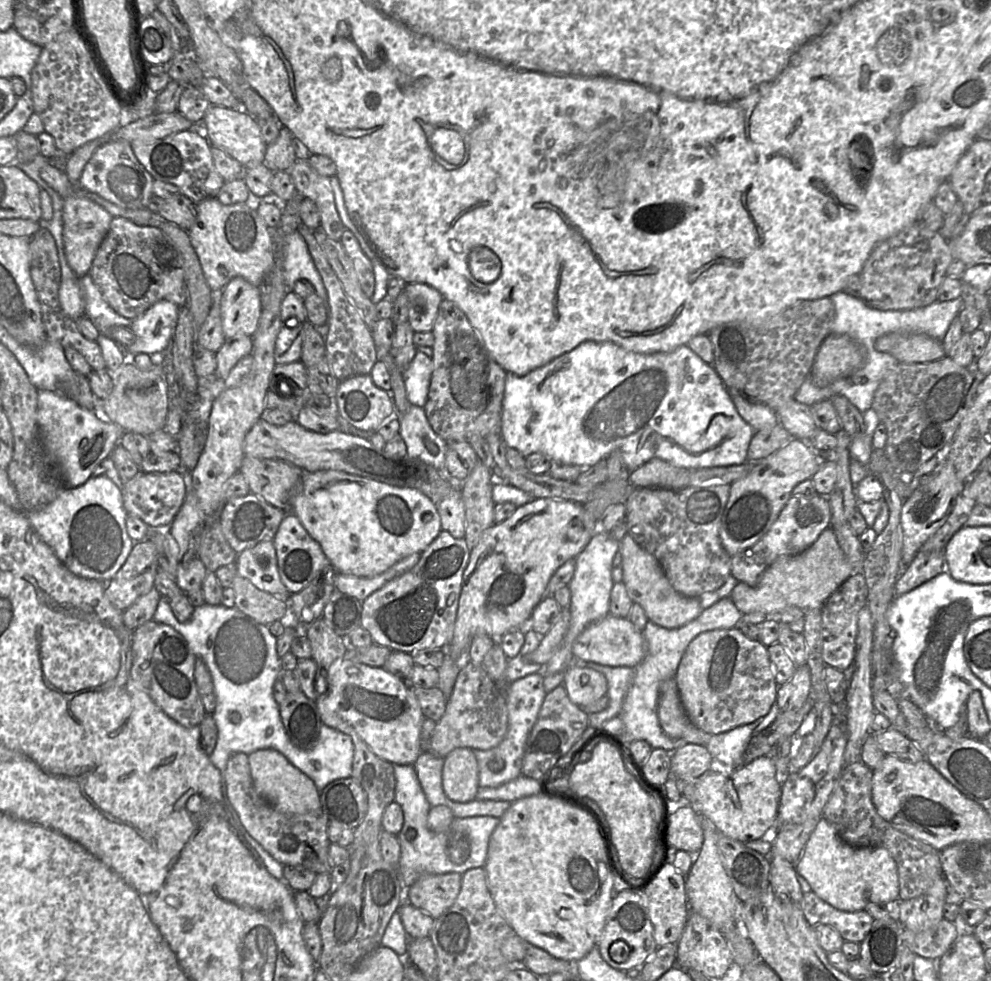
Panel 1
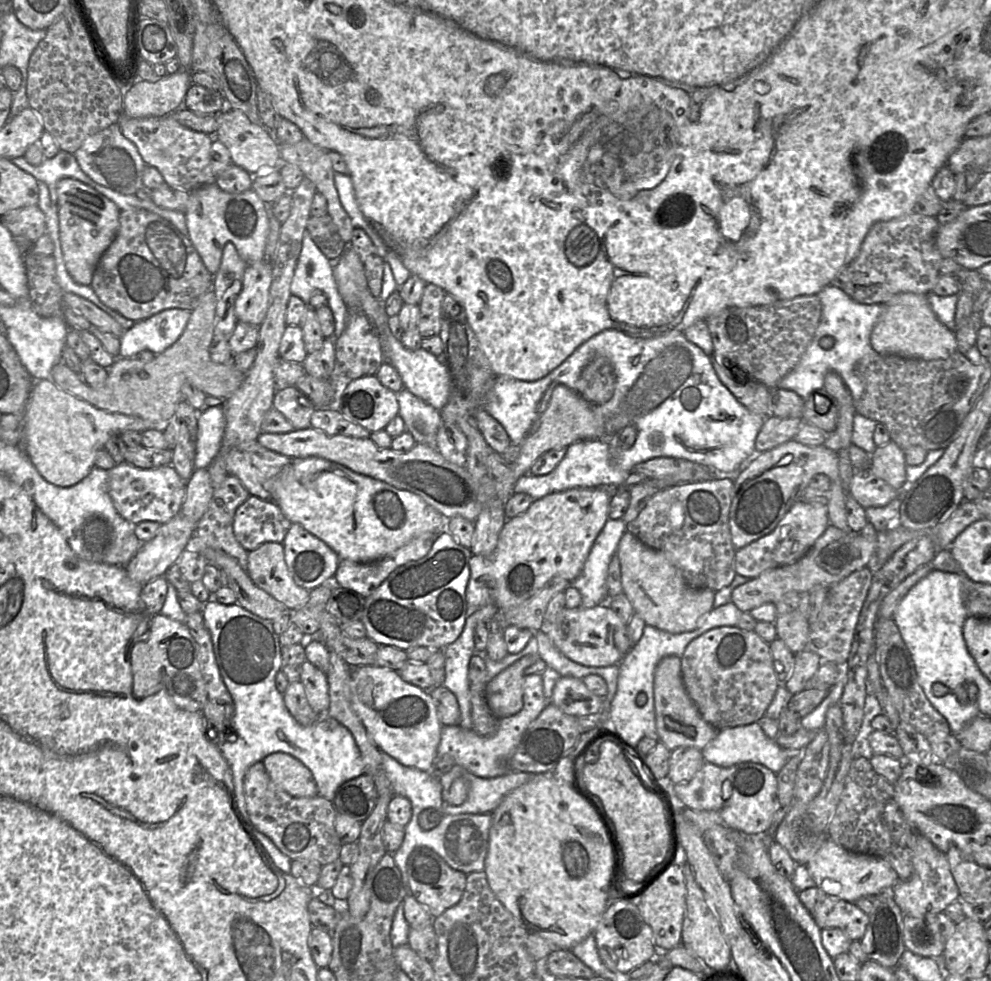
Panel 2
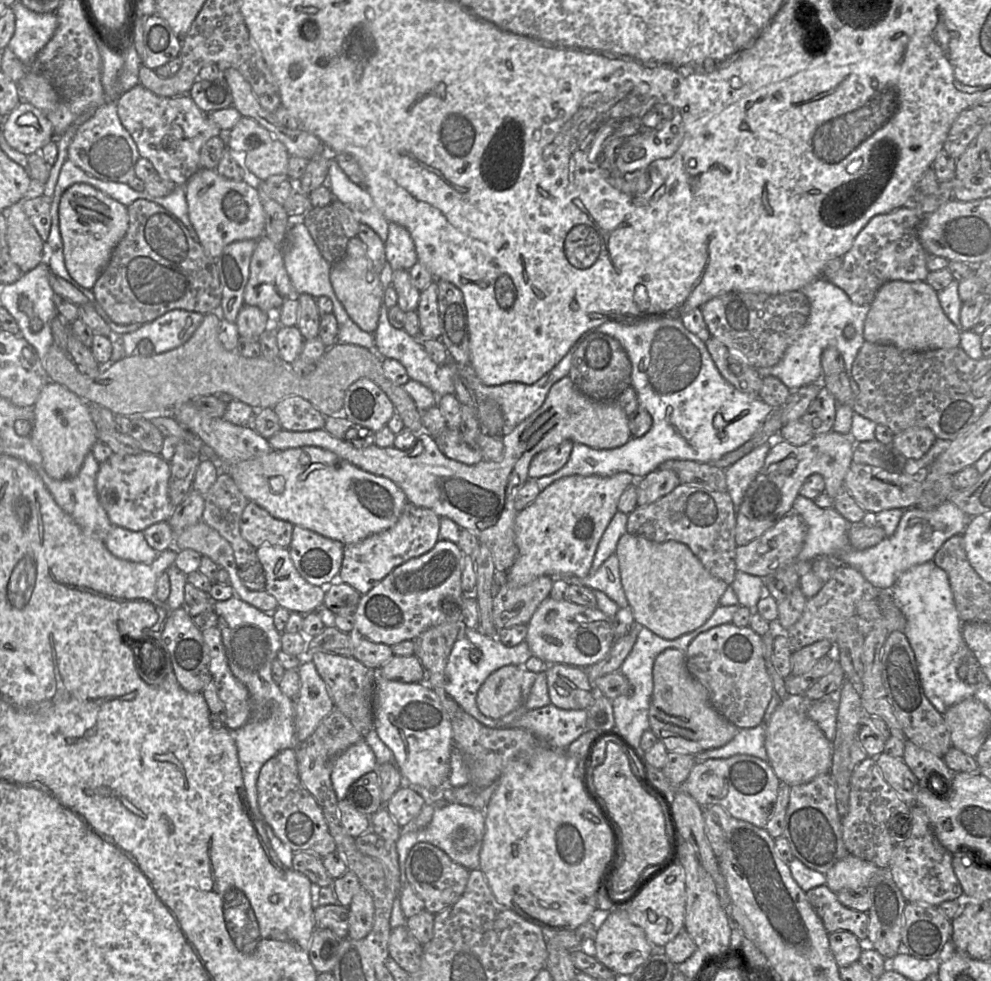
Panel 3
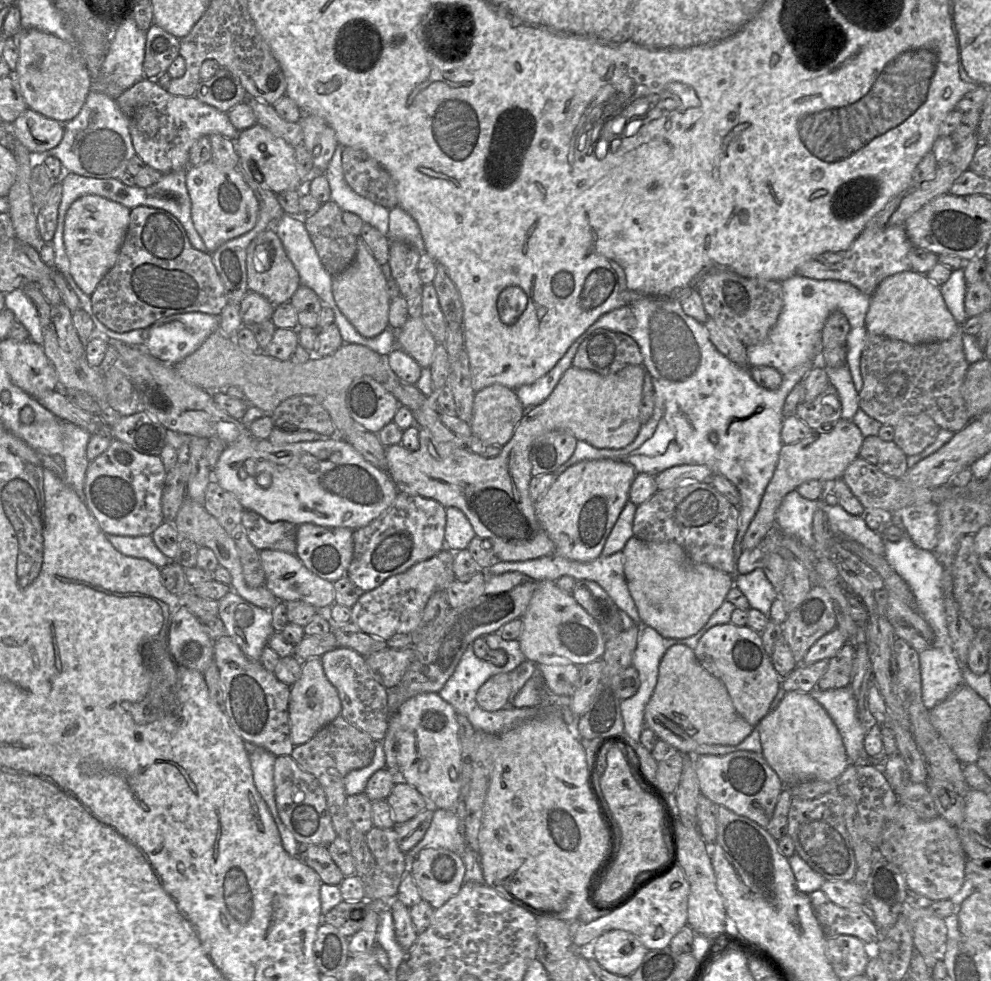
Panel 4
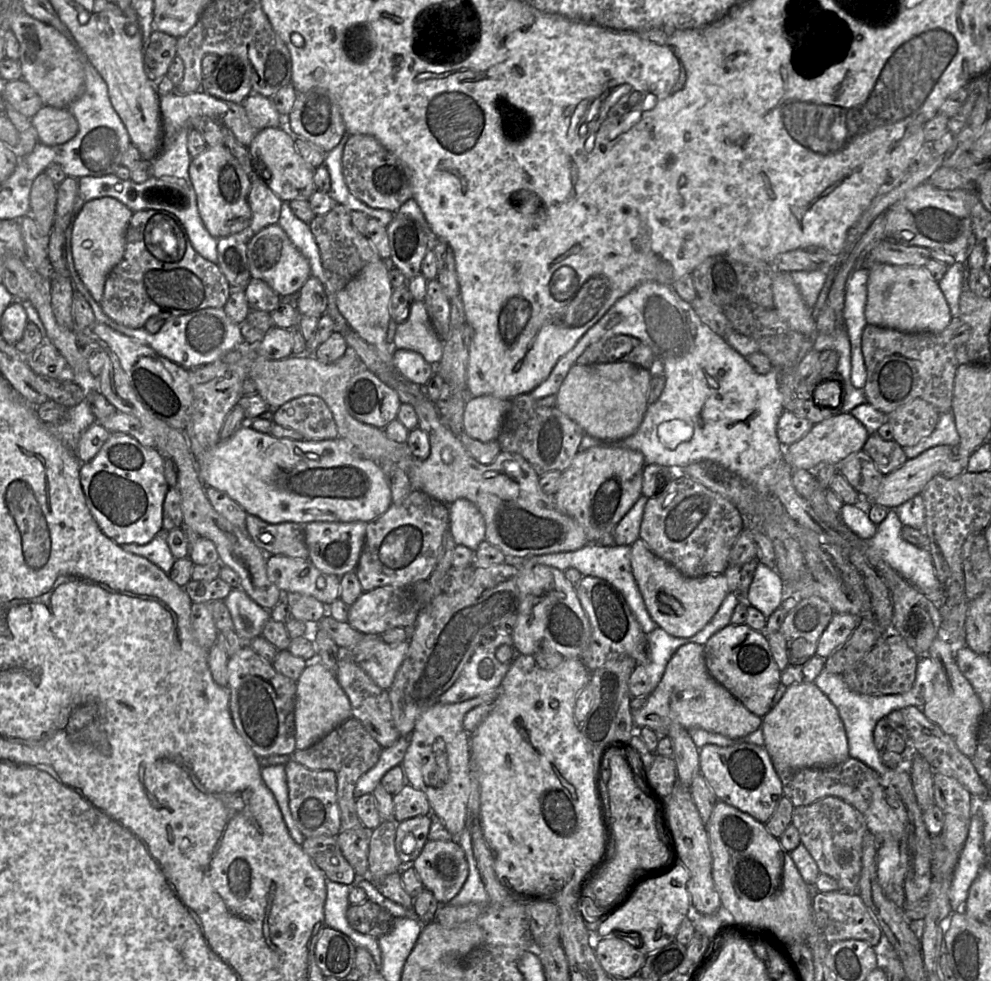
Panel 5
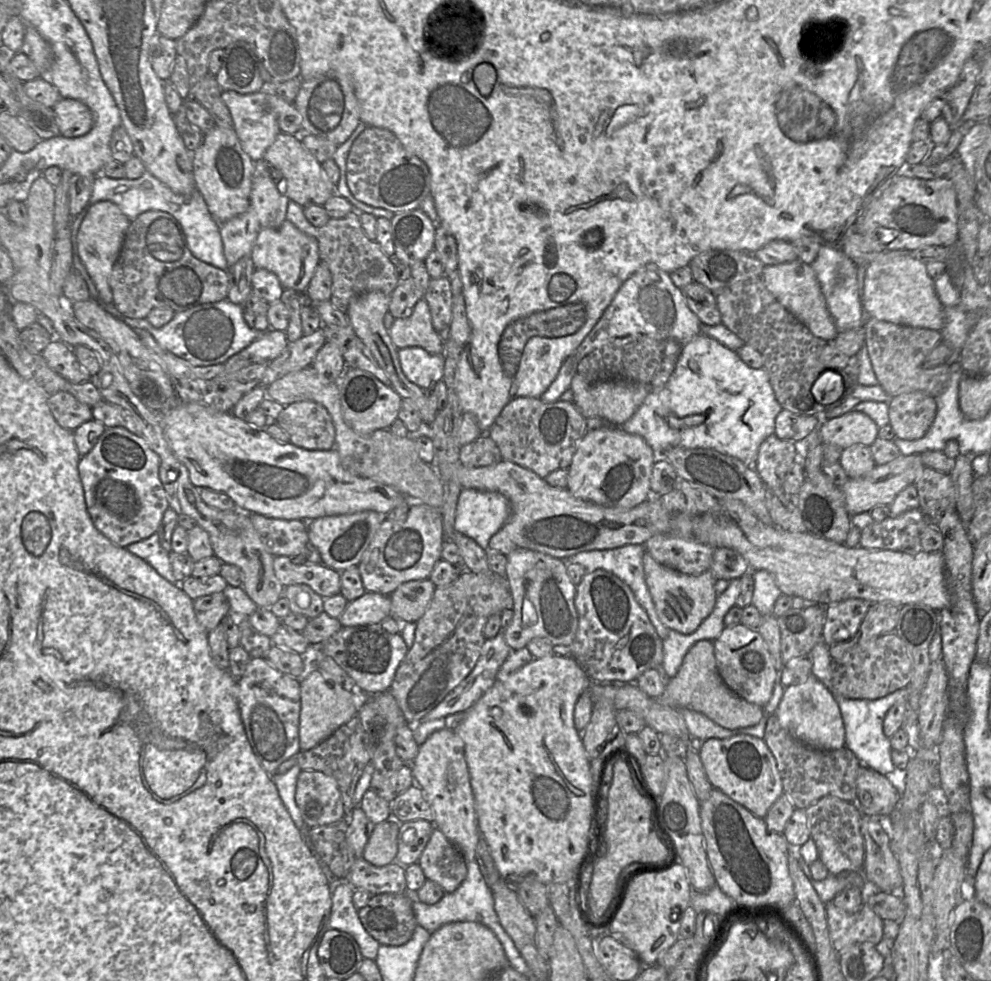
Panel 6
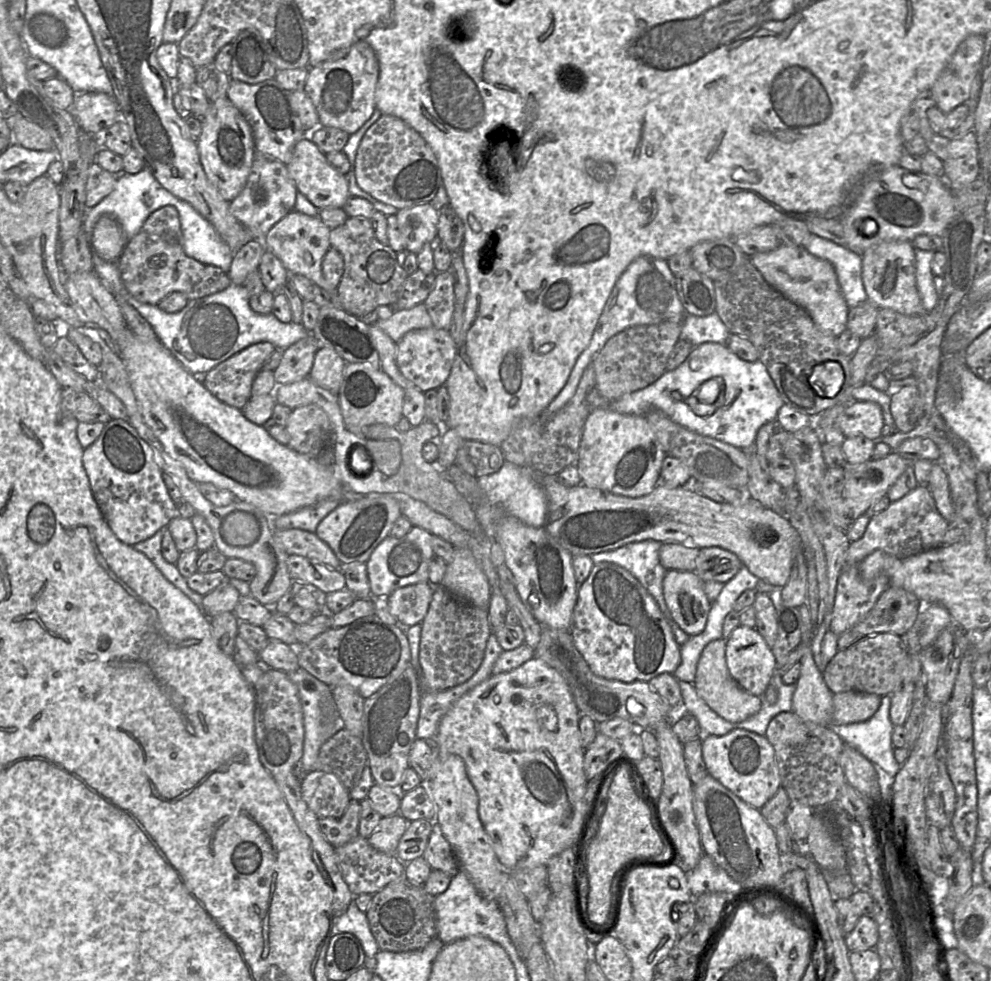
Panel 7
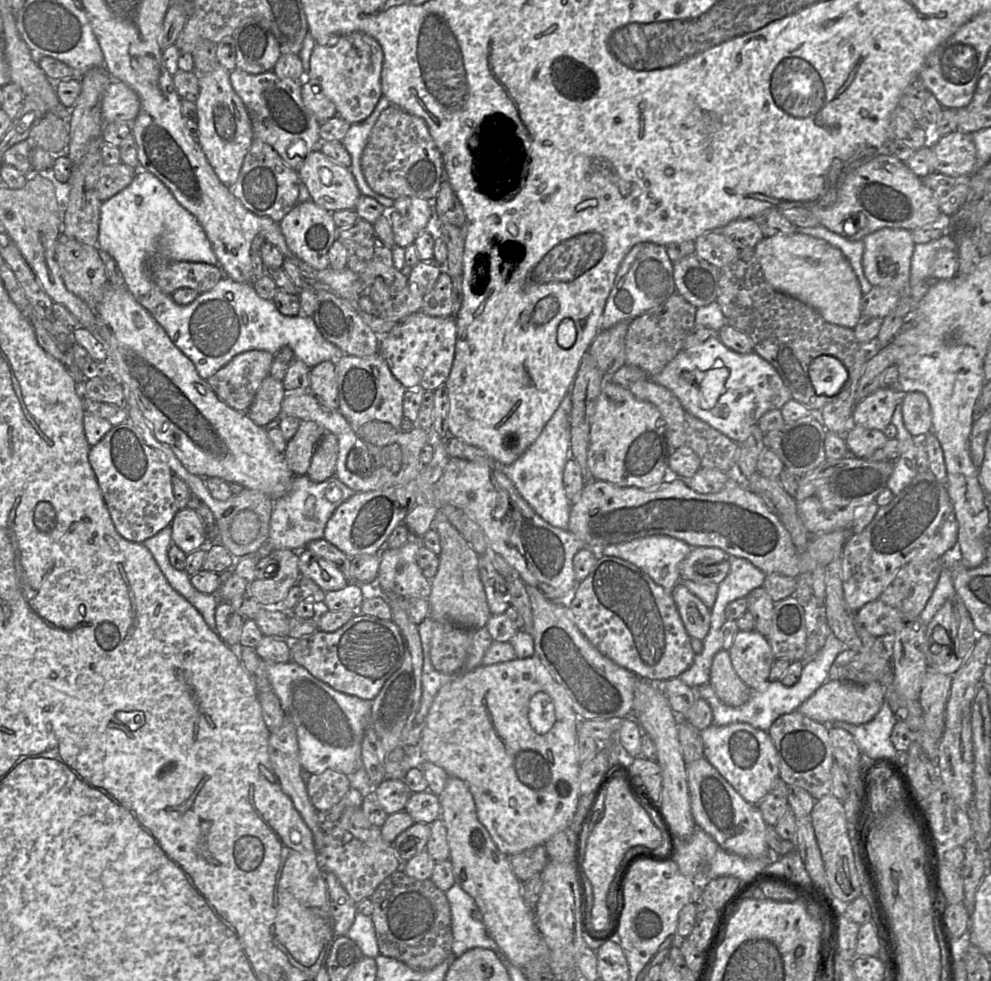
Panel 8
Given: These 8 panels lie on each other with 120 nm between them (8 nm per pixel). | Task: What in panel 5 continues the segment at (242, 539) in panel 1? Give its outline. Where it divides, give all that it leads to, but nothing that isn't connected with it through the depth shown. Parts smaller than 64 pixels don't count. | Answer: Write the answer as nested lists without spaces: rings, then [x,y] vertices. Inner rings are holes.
[[[247,514],[245,521],[246,532],[267,556],[308,559],[304,525],[296,522],[270,524],[252,514]]]

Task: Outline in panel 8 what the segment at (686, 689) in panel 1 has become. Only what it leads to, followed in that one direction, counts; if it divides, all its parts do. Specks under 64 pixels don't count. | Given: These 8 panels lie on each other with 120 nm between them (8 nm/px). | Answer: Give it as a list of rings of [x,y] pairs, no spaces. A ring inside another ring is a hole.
[[[739,630],[729,656],[737,675],[752,690],[765,684],[775,660],[767,638],[755,630]]]

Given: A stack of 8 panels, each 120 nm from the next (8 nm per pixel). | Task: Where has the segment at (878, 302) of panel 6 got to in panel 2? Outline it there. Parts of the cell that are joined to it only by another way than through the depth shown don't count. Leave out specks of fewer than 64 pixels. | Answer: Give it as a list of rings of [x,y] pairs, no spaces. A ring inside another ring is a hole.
[[[899,293],[884,303],[884,312],[875,324],[871,347],[881,355],[898,355],[920,360],[946,359],[957,350],[955,333],[933,312],[927,294]]]

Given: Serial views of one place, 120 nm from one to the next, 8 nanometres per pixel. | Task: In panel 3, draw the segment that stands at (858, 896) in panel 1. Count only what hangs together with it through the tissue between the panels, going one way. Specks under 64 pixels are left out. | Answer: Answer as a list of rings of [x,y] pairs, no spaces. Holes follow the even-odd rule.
[[[848,854],[825,873],[826,885],[835,893],[868,887],[877,870],[875,864]]]

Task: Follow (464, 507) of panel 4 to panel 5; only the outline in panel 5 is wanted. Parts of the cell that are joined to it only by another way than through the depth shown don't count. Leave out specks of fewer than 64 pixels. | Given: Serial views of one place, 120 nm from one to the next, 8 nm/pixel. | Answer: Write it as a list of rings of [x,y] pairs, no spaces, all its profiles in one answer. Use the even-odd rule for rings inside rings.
[[[630,362],[575,363],[556,393],[555,407],[575,421],[584,434],[604,442],[617,442],[639,428],[648,407],[651,379],[649,370]],[[430,399],[418,401],[414,409],[418,416],[418,428],[427,434],[430,442],[428,458],[414,461],[407,470],[414,490],[420,490],[446,505],[459,498],[471,501],[484,518],[485,541],[498,548],[507,558],[526,558],[574,551],[591,543],[578,522],[557,508],[553,495],[545,494],[541,490],[538,484],[539,475],[523,456],[501,450],[492,463],[481,464],[468,453],[459,437],[443,423],[435,402]]]

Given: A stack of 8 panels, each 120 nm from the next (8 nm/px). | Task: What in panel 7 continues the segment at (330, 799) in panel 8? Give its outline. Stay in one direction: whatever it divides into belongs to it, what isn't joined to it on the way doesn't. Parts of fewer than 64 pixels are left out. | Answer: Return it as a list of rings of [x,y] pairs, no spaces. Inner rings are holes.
[[[311,771],[301,781],[301,795],[309,809],[321,818],[340,818],[351,800],[350,791],[331,773]]]

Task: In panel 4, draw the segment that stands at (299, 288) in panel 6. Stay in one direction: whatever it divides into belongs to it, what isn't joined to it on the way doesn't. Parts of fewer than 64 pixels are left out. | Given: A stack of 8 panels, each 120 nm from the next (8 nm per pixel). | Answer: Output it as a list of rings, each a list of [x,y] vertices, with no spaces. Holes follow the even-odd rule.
[[[270,227],[252,239],[246,252],[248,291],[265,297],[274,306],[289,302],[299,288],[300,278],[287,256],[274,227]]]

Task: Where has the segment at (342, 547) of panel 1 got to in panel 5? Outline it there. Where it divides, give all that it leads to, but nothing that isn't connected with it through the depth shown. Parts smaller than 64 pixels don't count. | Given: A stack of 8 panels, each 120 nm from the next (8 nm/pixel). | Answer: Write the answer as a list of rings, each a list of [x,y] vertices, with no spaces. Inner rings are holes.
[[[242,425],[231,437],[220,440],[211,449],[197,457],[199,477],[207,487],[213,487],[227,493],[235,502],[237,502],[247,514],[255,515],[267,523],[277,524],[282,522],[296,522],[305,525],[313,521],[322,522],[352,522],[363,521],[370,522],[383,513],[385,513],[392,503],[390,487],[385,476],[377,462],[362,457],[352,446],[350,442],[337,437],[332,440],[309,441],[292,440],[288,438],[276,438],[268,433],[262,433],[254,430],[250,425]]]

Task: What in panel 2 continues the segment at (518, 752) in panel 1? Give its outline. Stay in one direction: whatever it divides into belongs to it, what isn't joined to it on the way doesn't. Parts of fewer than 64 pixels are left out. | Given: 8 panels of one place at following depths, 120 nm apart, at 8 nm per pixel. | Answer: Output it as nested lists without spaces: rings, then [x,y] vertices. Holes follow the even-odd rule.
[[[534,673],[523,679],[523,707],[515,715],[499,719],[496,732],[491,736],[480,736],[472,729],[460,726],[442,725],[441,738],[437,748],[440,763],[454,763],[480,778],[495,778],[511,771],[511,758],[518,747],[524,732],[539,716],[540,712],[551,702],[543,693],[542,675]]]

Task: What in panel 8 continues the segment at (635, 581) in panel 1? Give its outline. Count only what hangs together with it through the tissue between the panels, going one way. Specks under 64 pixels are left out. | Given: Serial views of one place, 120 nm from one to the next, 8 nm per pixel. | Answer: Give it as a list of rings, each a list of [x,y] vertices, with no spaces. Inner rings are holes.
[[[680,583],[671,595],[688,635],[703,641],[710,628],[710,609]]]

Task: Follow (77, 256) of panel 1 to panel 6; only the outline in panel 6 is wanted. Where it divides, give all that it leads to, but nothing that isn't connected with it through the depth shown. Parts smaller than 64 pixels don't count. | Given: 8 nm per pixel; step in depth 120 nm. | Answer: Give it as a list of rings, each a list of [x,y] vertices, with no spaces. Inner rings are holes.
[[[108,200],[98,201],[87,207],[87,213],[77,233],[78,255],[95,284],[100,301],[110,304],[113,302],[109,285],[110,273],[122,249],[130,220],[115,203]]]

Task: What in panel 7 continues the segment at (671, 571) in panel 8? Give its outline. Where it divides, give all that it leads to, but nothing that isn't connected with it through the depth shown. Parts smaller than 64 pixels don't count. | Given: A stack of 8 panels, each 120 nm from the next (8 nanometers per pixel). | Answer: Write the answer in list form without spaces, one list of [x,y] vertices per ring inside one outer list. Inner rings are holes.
[[[644,540],[590,556],[594,564],[610,562],[628,570],[655,599],[663,615],[670,619],[663,596],[662,582],[667,570],[659,561],[661,545],[658,541]]]

